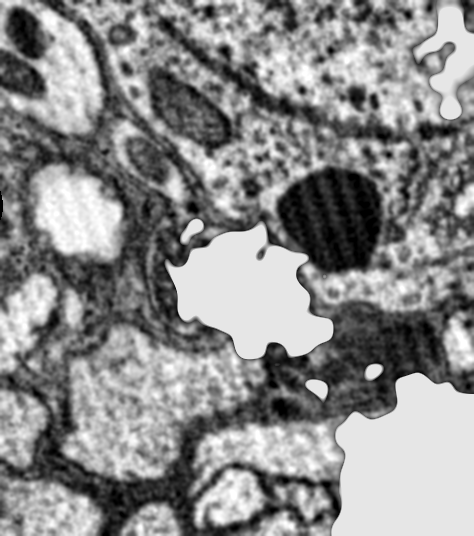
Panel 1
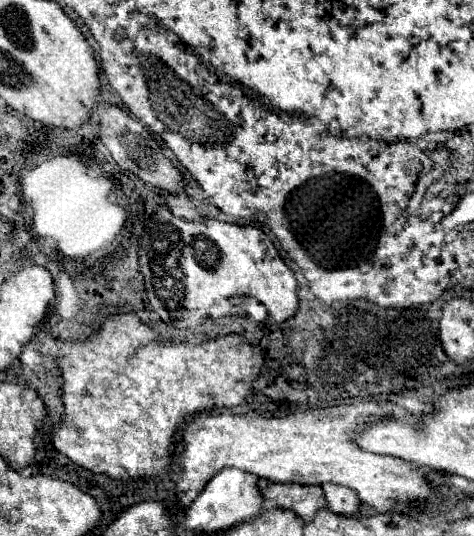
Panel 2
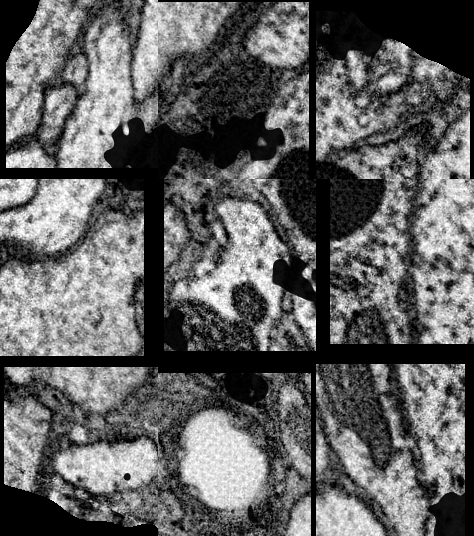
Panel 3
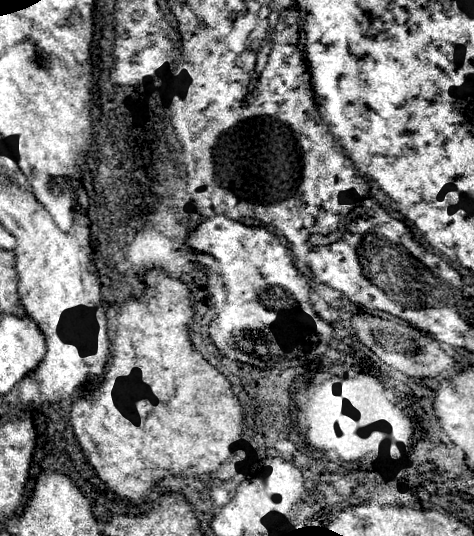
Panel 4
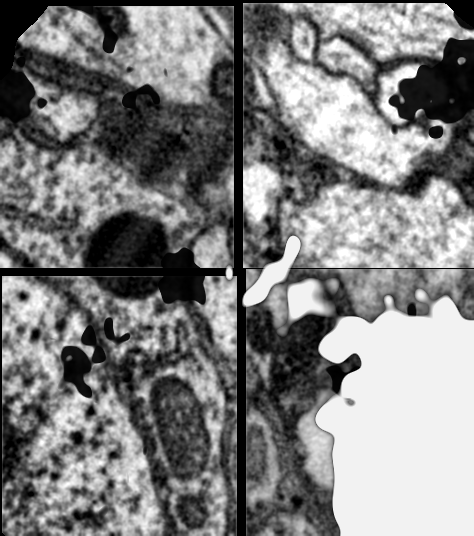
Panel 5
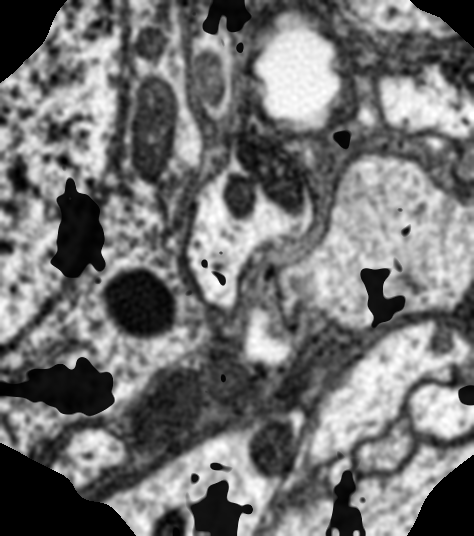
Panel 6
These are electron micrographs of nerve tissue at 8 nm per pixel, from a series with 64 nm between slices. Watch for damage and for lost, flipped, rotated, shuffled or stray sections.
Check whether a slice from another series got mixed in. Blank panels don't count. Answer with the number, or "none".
none

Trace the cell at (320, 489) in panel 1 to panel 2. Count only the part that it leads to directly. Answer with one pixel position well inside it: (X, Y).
(306, 501)

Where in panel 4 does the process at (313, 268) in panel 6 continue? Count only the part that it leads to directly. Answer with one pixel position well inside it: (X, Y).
(161, 411)

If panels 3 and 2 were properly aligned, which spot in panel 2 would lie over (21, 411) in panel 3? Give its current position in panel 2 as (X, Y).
(23, 412)

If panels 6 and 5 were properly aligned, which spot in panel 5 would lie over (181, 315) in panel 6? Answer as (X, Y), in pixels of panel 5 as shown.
(169, 238)

